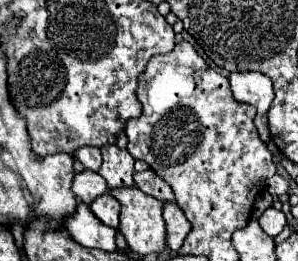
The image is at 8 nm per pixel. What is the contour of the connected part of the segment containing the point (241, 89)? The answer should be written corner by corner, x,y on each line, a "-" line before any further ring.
232,72
228,76
230,80
230,88
232,94
238,102
244,104
252,104
256,106
258,114
254,118
254,124
258,128
258,134
264,142
270,140
270,132
268,132
268,122
266,122
266,114
268,108
274,100
274,86
270,82
270,78
266,78
260,72

